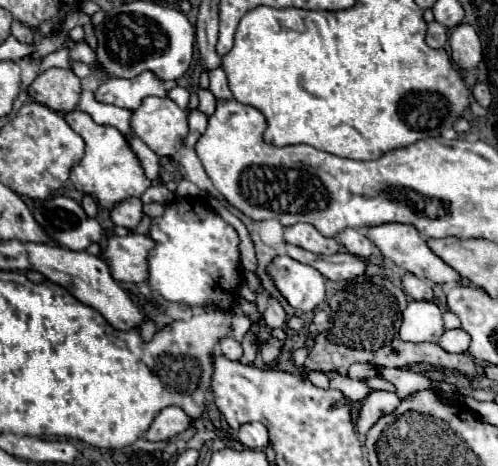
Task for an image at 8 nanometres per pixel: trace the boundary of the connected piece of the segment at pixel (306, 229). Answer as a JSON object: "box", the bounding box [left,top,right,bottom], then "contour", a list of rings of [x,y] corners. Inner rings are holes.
{"box":[285,223,341,255],"contour":[[[295,223],[291,227],[285,227],[285,241],[301,249],[307,249],[311,253],[321,253],[321,255],[333,255],[341,249],[341,243],[337,239],[323,237],[309,223]]]}

